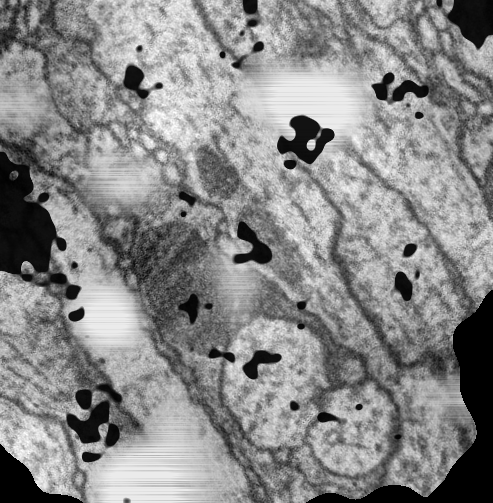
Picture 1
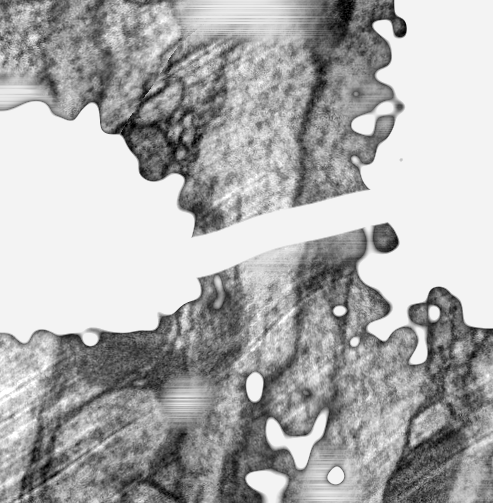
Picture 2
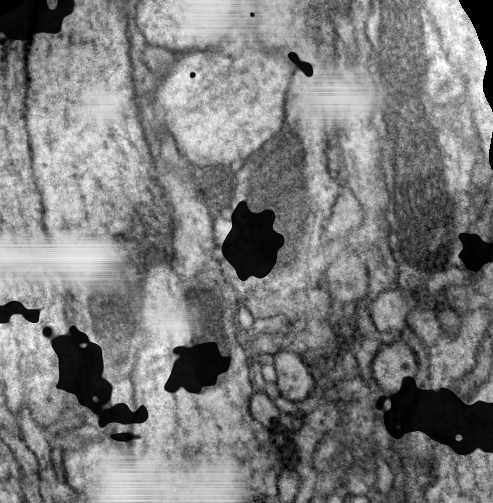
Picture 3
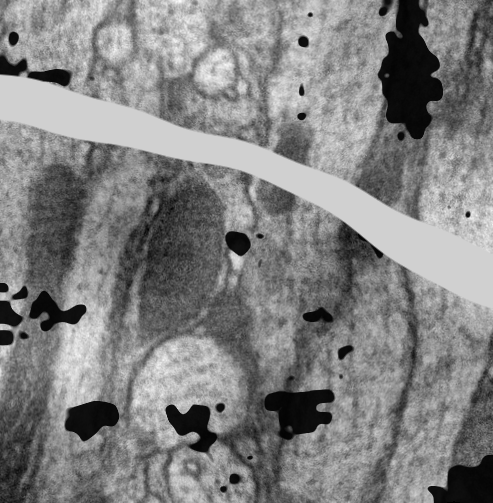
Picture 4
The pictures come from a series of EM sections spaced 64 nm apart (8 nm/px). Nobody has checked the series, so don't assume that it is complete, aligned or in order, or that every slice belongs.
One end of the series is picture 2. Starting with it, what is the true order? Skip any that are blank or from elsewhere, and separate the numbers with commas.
2, 1, 4, 3

